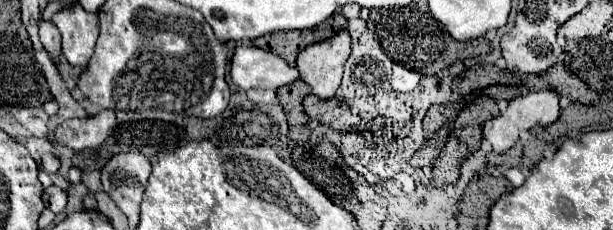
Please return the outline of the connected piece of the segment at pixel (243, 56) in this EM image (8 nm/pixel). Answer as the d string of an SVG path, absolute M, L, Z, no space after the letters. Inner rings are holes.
M243 43L235 49L231 61L231 79L241 89L263 87L263 89L279 89L297 81L301 75L295 67L287 65L285 59L275 53L257 49L249 43Z

